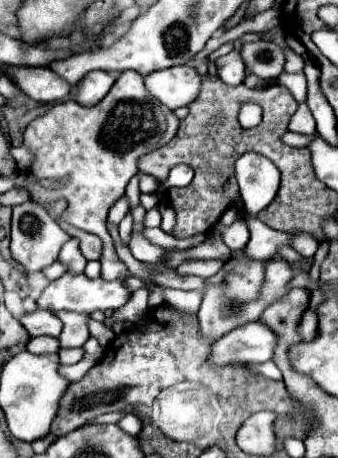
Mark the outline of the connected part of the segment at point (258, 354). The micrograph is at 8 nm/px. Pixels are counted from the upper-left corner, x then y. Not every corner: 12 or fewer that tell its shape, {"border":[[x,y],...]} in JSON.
{"border":[[262,321],[226,333],[212,345],[216,365],[264,363],[278,335]]}

